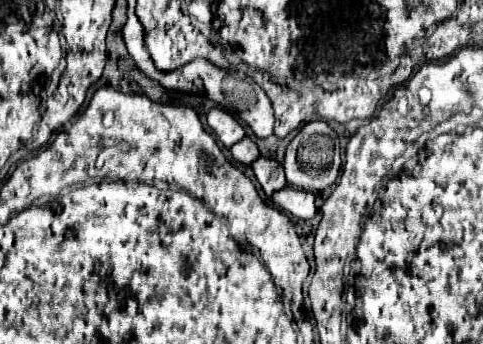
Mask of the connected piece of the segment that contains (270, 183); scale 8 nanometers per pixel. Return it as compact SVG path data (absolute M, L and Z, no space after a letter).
M257 158L253 164L251 164L251 170L255 174L255 178L259 180L263 192L267 196L271 196L273 192L281 190L287 182L285 182L285 172L283 172L283 166L271 158Z

